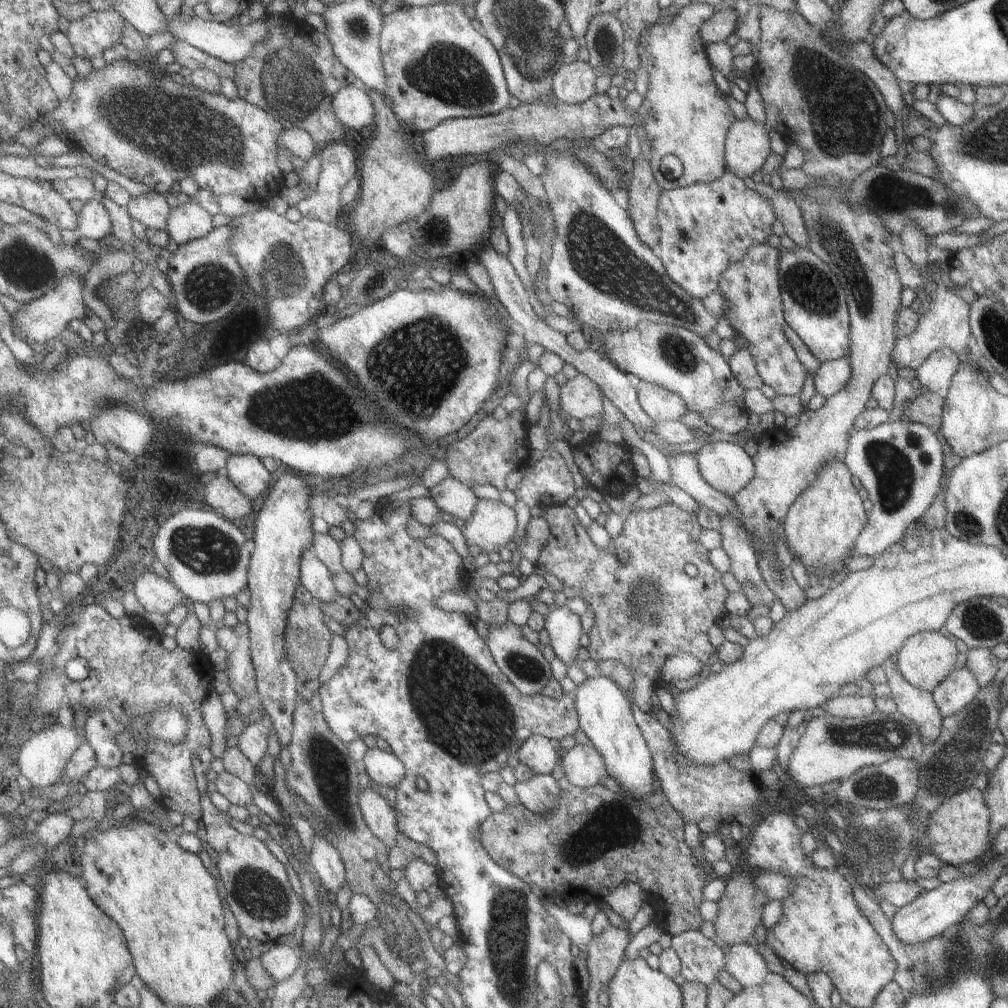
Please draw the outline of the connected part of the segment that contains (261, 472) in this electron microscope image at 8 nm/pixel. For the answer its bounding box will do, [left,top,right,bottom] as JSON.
[225,455,272,501]

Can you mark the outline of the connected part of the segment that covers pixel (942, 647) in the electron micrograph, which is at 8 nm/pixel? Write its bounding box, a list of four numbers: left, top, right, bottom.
[894,631,962,692]

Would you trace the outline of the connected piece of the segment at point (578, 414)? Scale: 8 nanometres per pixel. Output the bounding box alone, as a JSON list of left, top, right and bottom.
[559,373,603,420]

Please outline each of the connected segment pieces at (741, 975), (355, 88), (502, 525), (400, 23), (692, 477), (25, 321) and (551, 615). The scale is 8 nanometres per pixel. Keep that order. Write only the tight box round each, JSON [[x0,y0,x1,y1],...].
[[725,942,770,987],[333,83,377,131],[462,499,516,554],[382,1,512,133],[666,454,742,526],[12,273,86,344],[545,605,582,667]]

